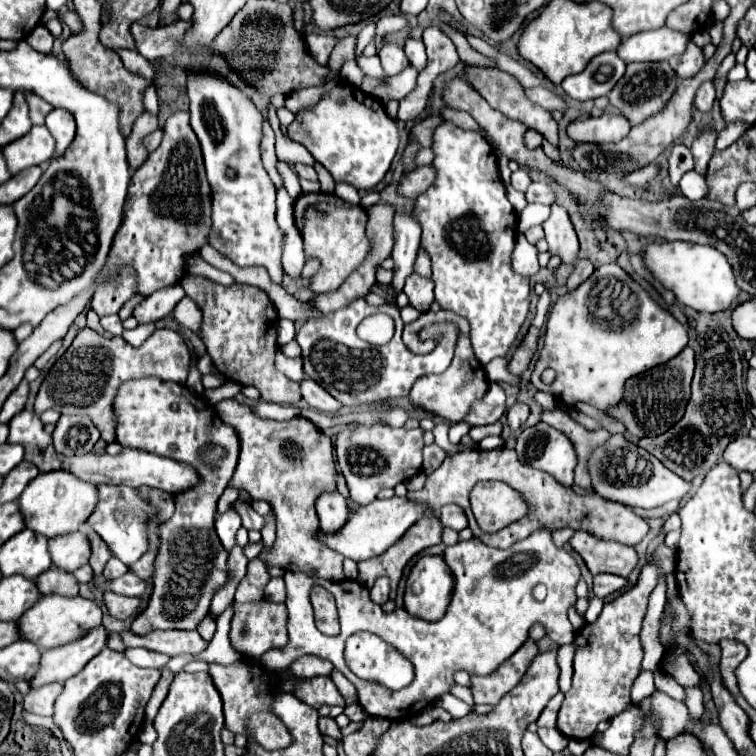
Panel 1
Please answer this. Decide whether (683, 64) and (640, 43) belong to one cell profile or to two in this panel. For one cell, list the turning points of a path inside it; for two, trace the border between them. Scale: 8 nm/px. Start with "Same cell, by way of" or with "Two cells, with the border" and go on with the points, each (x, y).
Two cells, with the border (667, 61), (670, 60), (674, 55), (684, 54), (688, 41), (691, 40)

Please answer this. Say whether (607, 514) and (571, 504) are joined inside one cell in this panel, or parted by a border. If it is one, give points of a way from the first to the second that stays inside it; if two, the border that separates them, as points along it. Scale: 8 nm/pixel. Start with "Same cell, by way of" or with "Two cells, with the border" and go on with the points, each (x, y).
Same cell, by way of (589, 509)

